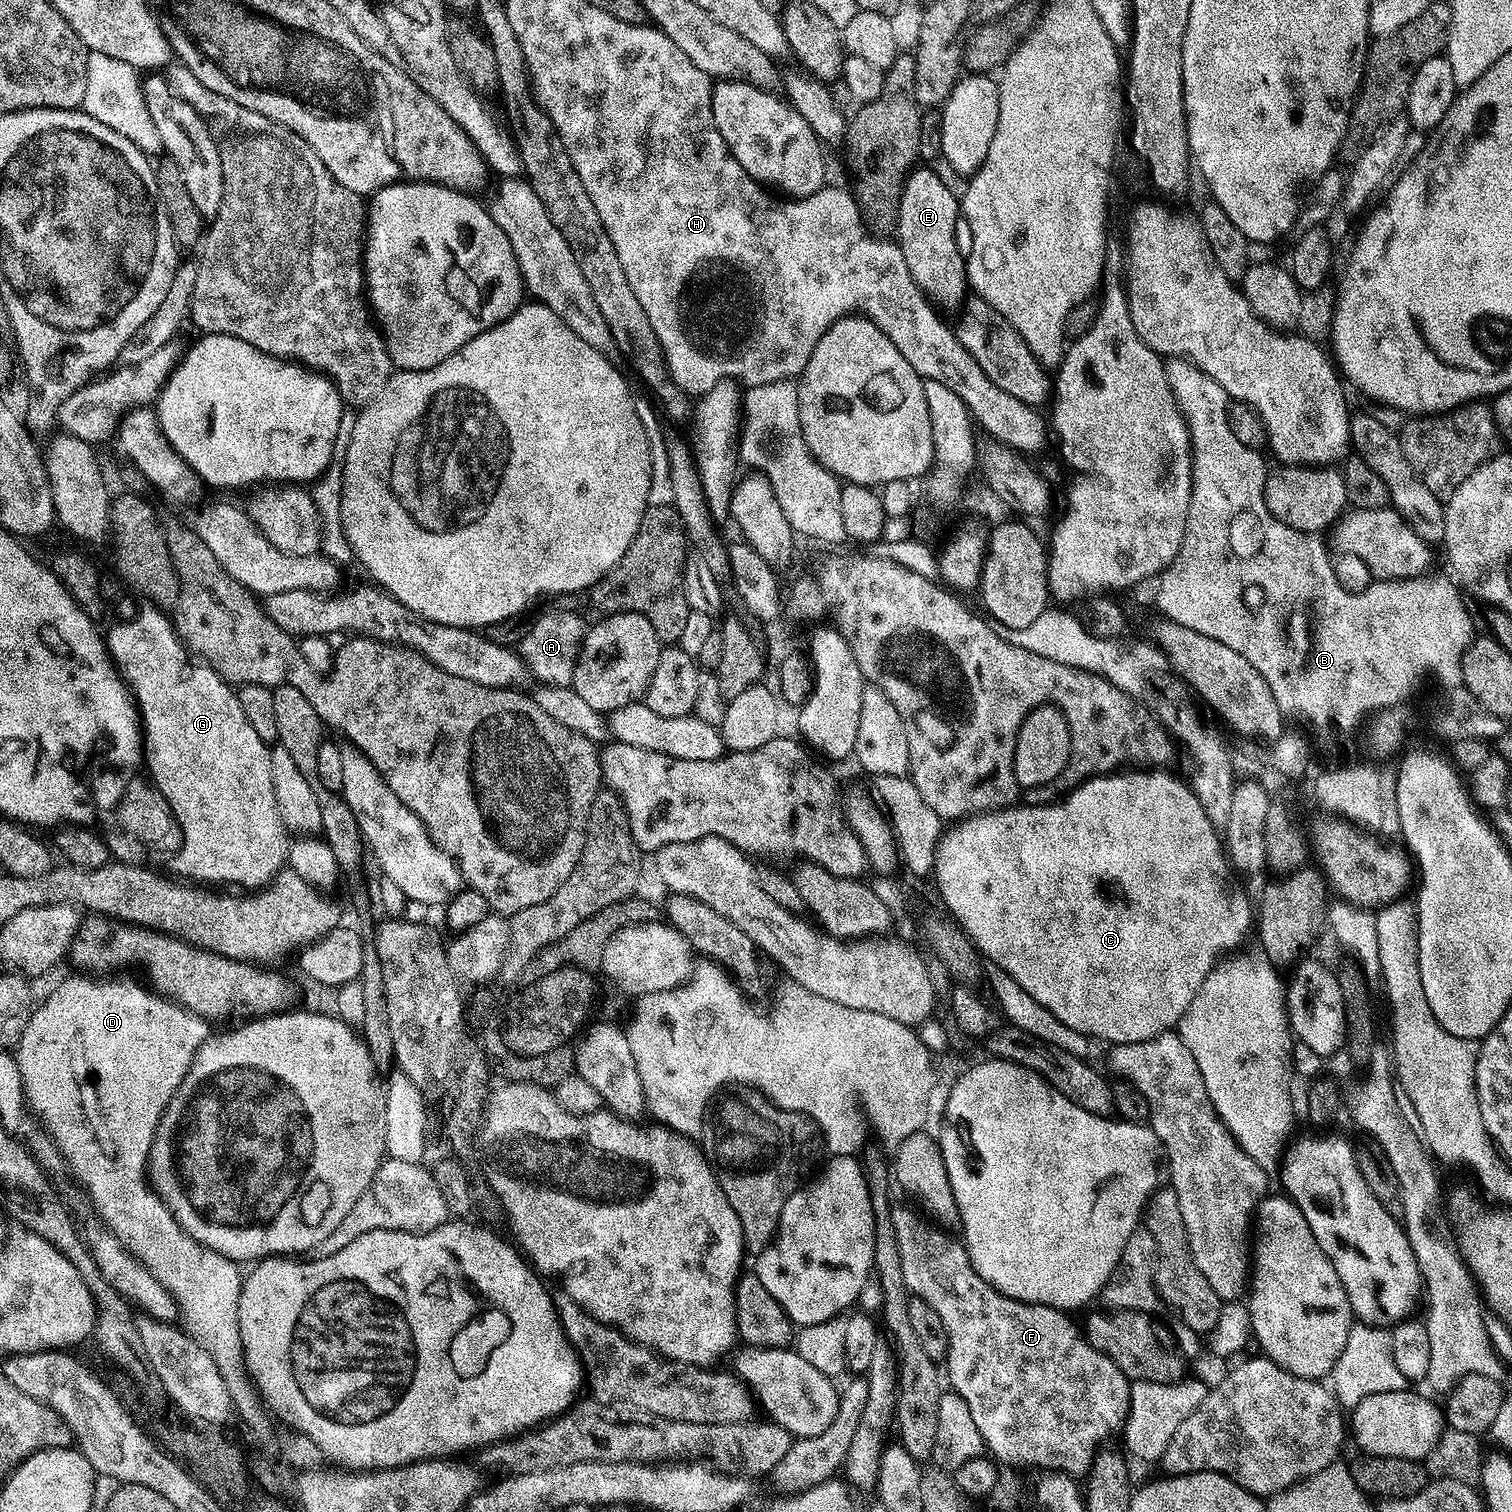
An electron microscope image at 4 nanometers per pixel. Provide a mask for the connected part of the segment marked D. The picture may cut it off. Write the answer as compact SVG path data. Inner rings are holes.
M76 974L80 976L68 976L44 1001L37 1003L32 1009L32 1017L28 1020L26 1030L20 1036L18 1043L14 1048L16 1064L20 1067L20 1077L24 1083L24 1098L27 1107L33 1113L36 1112L44 1119L46 1127L52 1131L52 1136L56 1139L56 1144L60 1147L62 1155L68 1159L70 1167L76 1171L78 1179L84 1183L84 1188L88 1191L88 1196L92 1199L92 1204L96 1207L95 1215L103 1223L107 1224L128 1249L139 1258L143 1264L166 1286L166 1290L175 1298L179 1311L188 1315L188 1320L196 1328L201 1328L204 1332L209 1332L212 1336L220 1336L220 1344L224 1348L240 1348L240 1323L238 1322L238 1302L240 1301L240 1286L242 1283L241 1265L235 1260L226 1258L214 1250L204 1248L186 1230L182 1230L180 1223L173 1218L170 1210L160 1201L159 1196L152 1191L147 1179L146 1169L148 1166L148 1155L152 1139L156 1133L156 1127L160 1125L160 1119L164 1113L164 1107L170 1102L170 1098L176 1093L176 1088L182 1082L182 1078L188 1073L190 1062L194 1054L200 1049L201 1044L208 1039L210 1035L209 1021L205 1017L185 1008L184 1005L173 1002L166 996L151 987L143 988L140 984L135 984L132 980L112 980L109 984L99 984L96 980L87 980L87 975Z

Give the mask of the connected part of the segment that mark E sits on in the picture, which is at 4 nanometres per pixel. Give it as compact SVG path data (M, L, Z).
M913 167L904 181L894 236L914 282L924 295L941 309L959 309L970 292L966 256L962 248L960 252L960 244L956 241L956 220L958 224L962 204L953 188L938 178L935 167L920 167Z

